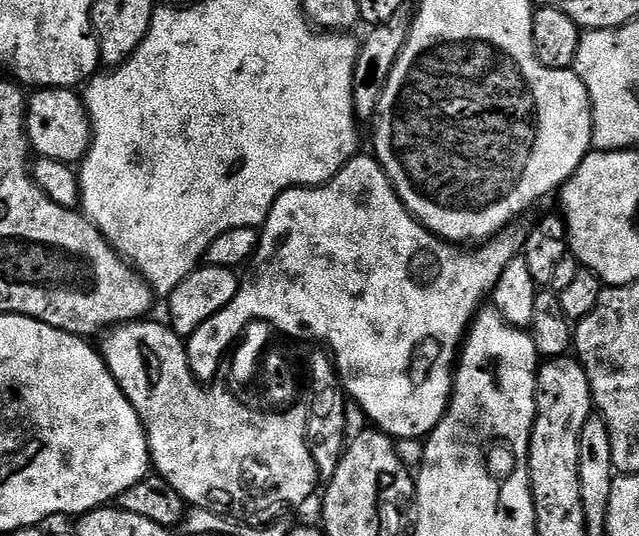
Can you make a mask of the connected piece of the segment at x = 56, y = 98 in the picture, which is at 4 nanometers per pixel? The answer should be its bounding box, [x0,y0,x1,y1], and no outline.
[26,87,90,163]

